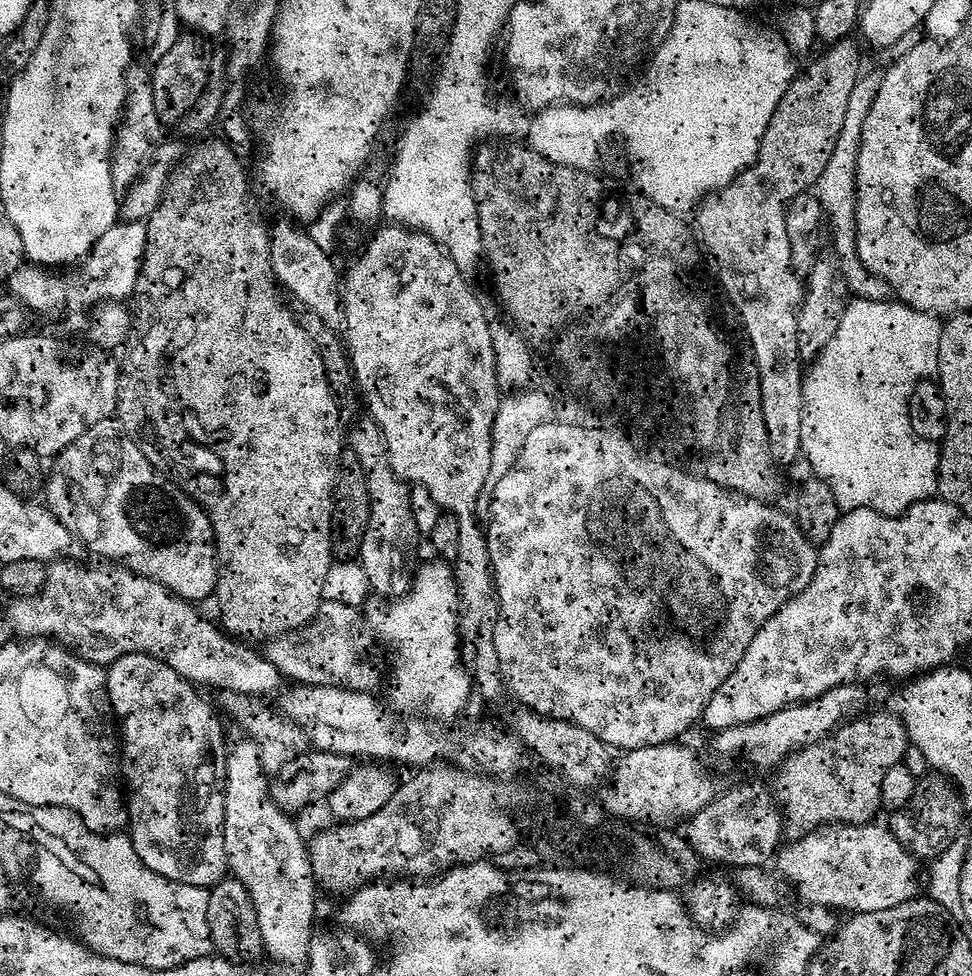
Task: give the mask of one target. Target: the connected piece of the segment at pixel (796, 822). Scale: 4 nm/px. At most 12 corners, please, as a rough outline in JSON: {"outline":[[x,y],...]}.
{"outline":[[891,711],[841,723],[775,769],[789,841],[881,811],[910,741]]}

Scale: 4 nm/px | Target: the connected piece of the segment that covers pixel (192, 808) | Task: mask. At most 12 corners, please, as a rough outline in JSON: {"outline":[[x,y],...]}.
{"outline":[[135,652],[106,675],[146,868],[228,872],[220,724]]}

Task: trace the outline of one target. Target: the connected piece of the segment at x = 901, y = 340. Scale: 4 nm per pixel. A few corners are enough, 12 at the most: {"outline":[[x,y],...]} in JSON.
{"outline":[[853,299],[801,386],[801,448],[841,510],[938,492],[908,399],[941,321]]}

